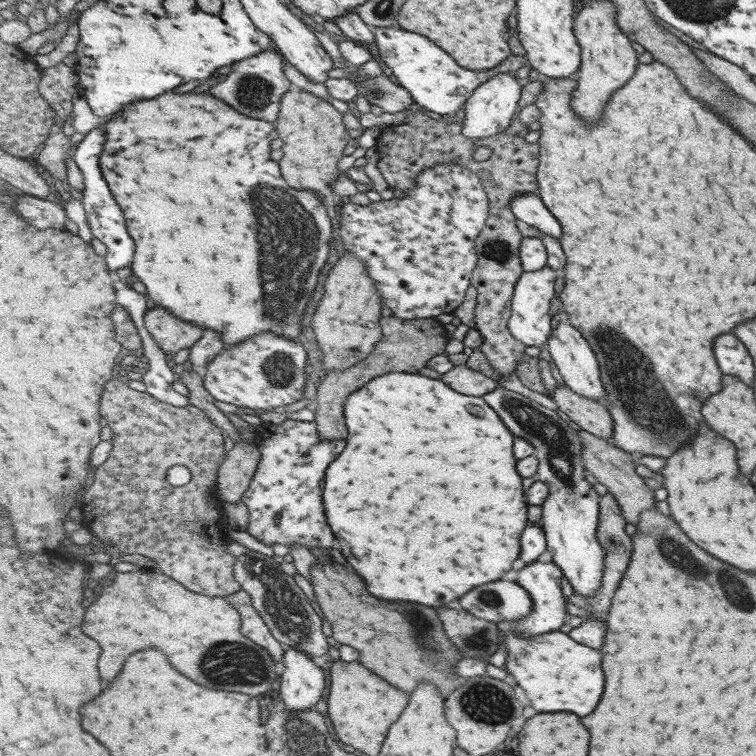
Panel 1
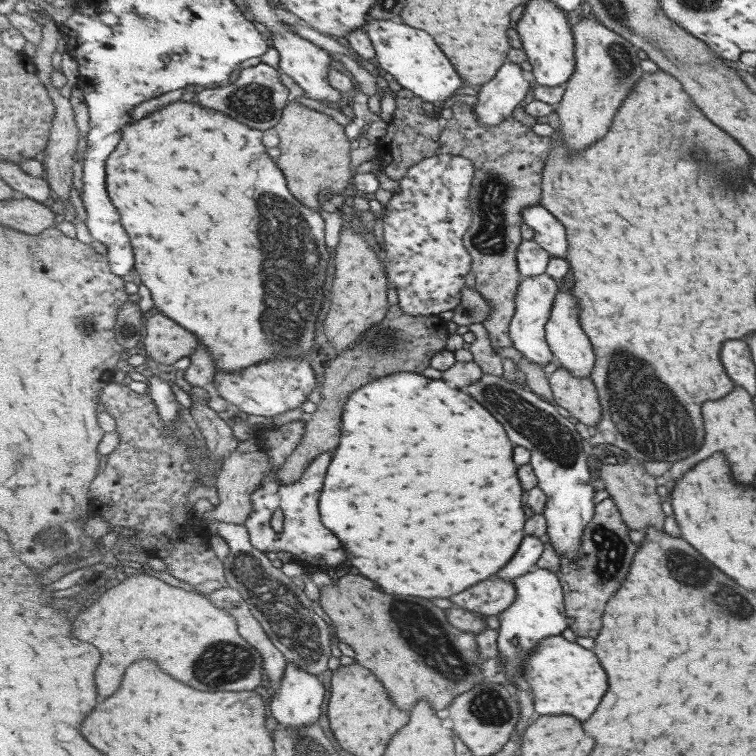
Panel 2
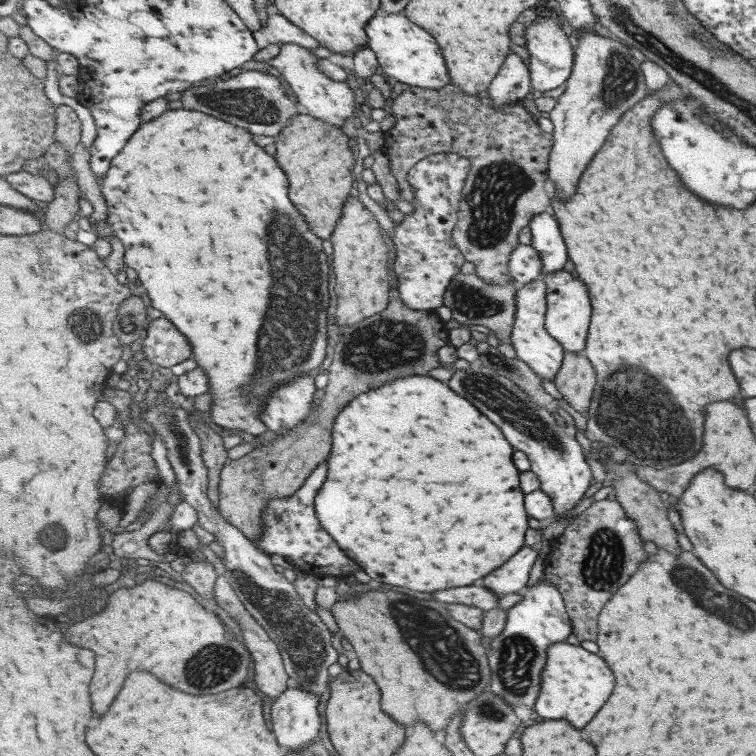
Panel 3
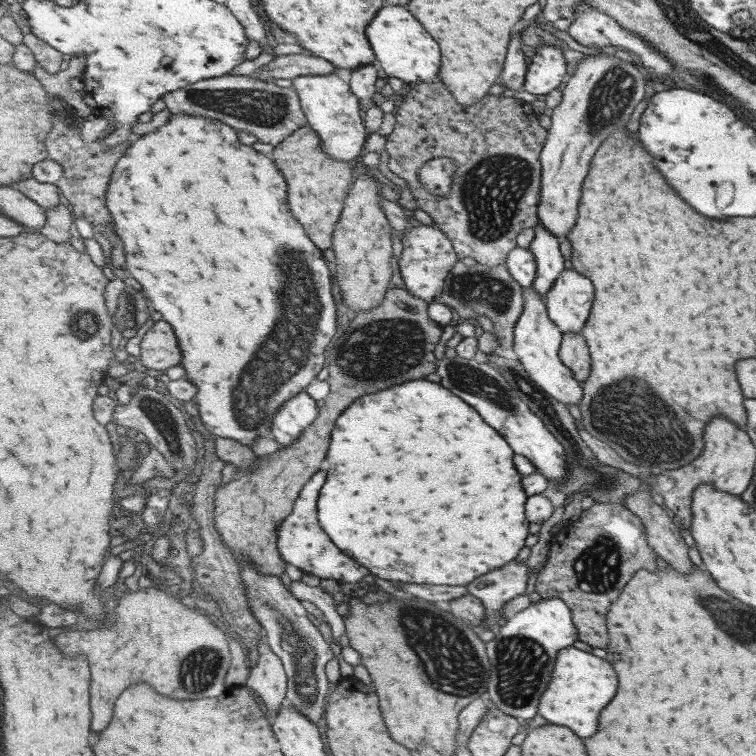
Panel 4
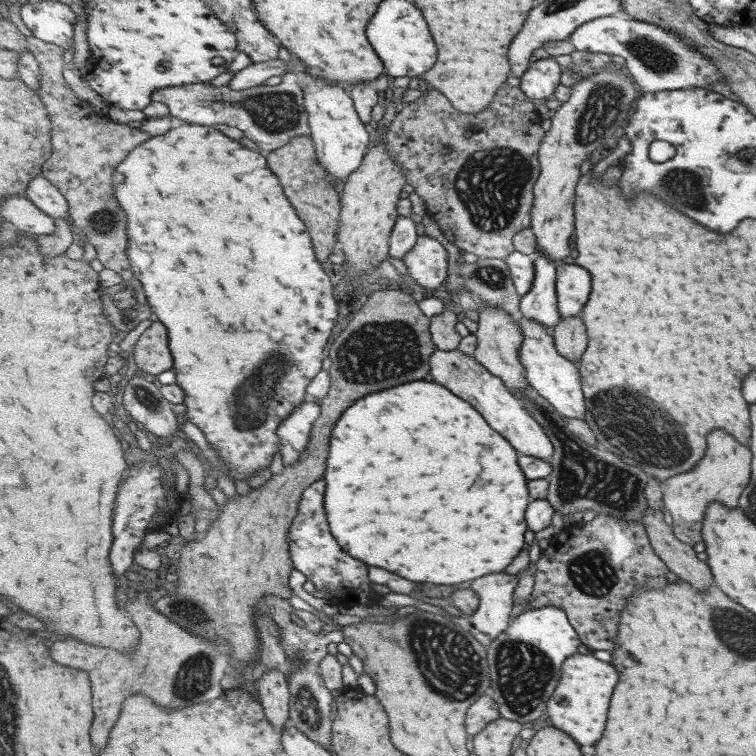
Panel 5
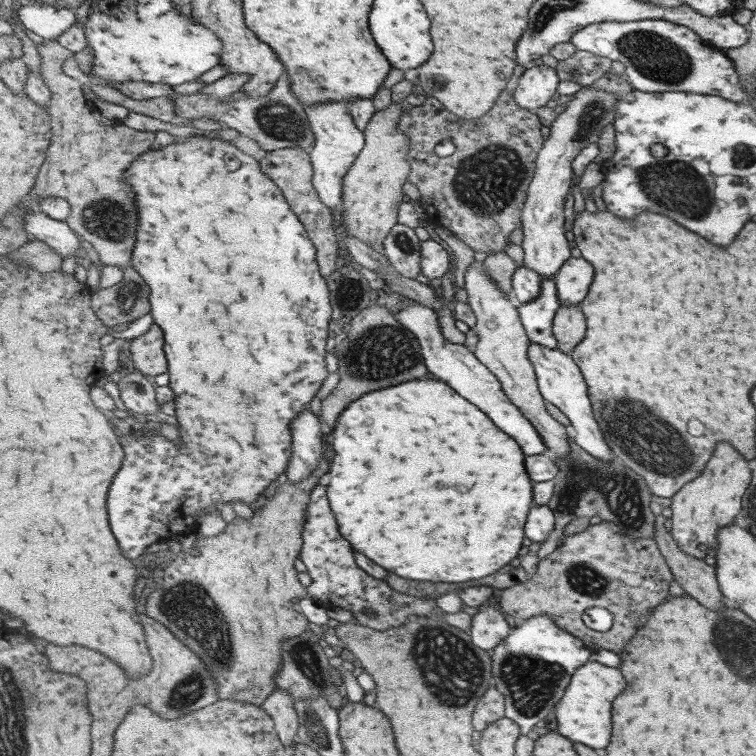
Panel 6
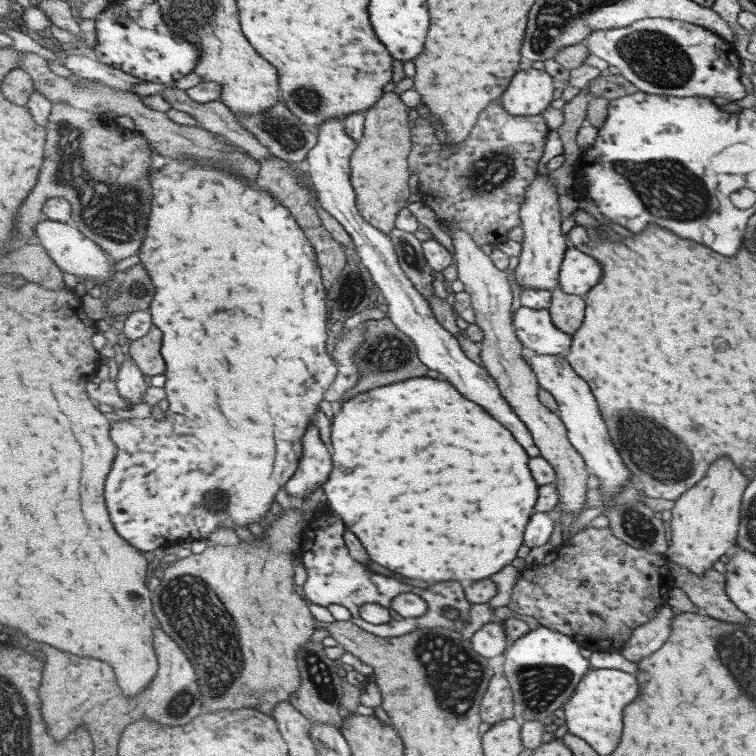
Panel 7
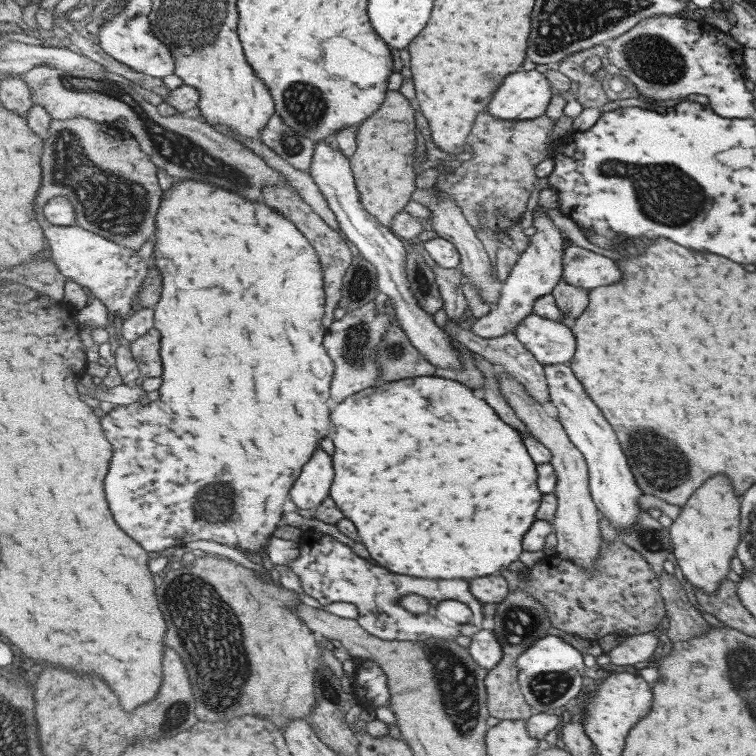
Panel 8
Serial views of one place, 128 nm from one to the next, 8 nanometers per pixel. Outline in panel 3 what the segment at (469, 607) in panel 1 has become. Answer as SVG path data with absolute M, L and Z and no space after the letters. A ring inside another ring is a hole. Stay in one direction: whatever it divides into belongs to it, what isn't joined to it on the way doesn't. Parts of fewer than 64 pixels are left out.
M463 586L463 588L449 588L449 590L437 590L433 592L433 598L439 602L447 602L447 605L455 603L475 605L484 611L495 609L499 604L499 594L491 592L485 586Z

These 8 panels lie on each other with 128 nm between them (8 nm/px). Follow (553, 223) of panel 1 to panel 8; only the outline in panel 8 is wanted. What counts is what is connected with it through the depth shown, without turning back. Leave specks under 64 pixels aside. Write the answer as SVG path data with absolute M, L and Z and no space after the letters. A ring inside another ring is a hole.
M537 314L522 322L516 336L543 366L569 364L577 350L571 326Z

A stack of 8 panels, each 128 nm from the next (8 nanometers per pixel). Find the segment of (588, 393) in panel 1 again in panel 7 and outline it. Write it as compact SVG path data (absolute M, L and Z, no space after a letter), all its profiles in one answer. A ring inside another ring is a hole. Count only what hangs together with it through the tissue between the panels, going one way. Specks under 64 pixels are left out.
M569 247L560 272L560 286L569 294L585 295L603 278L603 266L595 257Z

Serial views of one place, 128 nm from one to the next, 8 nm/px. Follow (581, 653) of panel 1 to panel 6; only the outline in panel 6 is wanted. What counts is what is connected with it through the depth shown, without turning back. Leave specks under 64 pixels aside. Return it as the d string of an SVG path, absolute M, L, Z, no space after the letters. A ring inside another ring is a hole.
M589 661L575 670L565 696L557 702L558 732L573 742L585 742L593 748L607 748L613 738L613 702L625 692L627 680L620 668Z

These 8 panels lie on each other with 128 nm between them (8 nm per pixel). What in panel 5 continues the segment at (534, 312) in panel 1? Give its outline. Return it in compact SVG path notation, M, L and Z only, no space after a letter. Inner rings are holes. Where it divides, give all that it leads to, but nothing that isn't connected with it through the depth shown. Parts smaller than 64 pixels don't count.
M519 317L520 326L524 328L525 342L521 346L522 364L527 373L527 380L530 385L538 390L539 394L547 398L555 408L567 416L567 418L580 418L587 421L588 403L584 395L584 382L580 368L575 362L565 358L557 350L556 342L550 329L537 321L531 321L524 317Z

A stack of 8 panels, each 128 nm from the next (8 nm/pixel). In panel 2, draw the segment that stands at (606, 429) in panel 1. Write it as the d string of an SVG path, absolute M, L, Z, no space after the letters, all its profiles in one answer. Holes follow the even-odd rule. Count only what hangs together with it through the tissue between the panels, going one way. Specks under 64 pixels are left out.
M558 366L550 378L554 400L558 405L591 430L597 428L603 417L603 408L592 377L575 377L568 368Z

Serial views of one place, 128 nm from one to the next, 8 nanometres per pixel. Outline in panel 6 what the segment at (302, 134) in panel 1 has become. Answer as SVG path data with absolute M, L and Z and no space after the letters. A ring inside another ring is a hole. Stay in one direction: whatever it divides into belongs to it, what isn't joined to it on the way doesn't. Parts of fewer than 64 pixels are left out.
M285 148L271 152L266 151L266 155L260 160L260 164L261 170L269 178L273 178L273 182L276 182L277 186L284 191L285 198L288 199L296 214L300 216L309 236L313 238L314 243L317 242L320 270L328 278L342 265L342 261L337 255L339 254L339 238L337 238L337 230L333 226L333 222L335 222L333 210L321 200L321 196L313 184L314 168L310 158L310 150Z

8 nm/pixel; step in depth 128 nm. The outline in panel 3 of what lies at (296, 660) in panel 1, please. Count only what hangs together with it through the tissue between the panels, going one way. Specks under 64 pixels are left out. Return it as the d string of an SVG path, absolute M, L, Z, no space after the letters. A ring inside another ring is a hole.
M294 682L273 702L270 712L272 730L281 746L303 750L319 740L323 720L319 714L319 696L301 690Z

